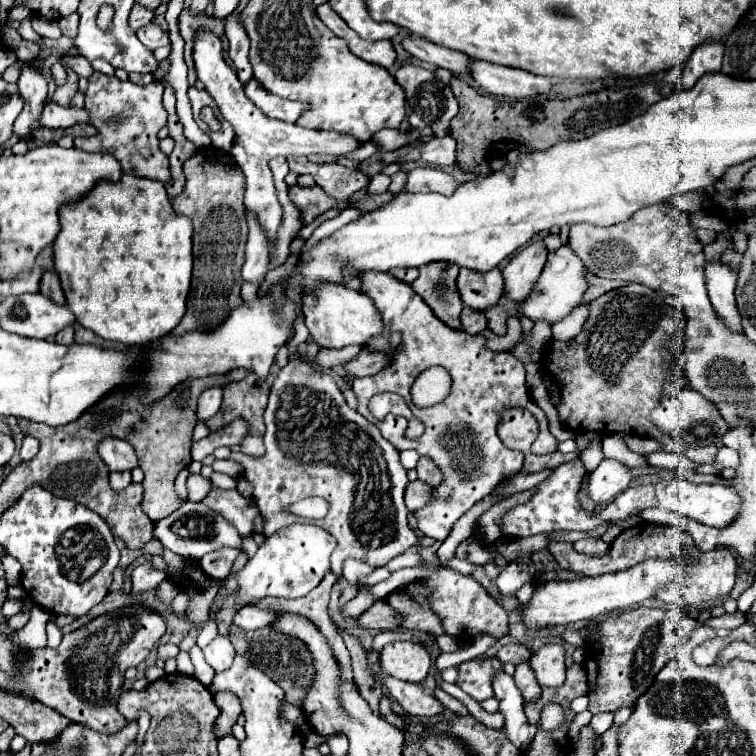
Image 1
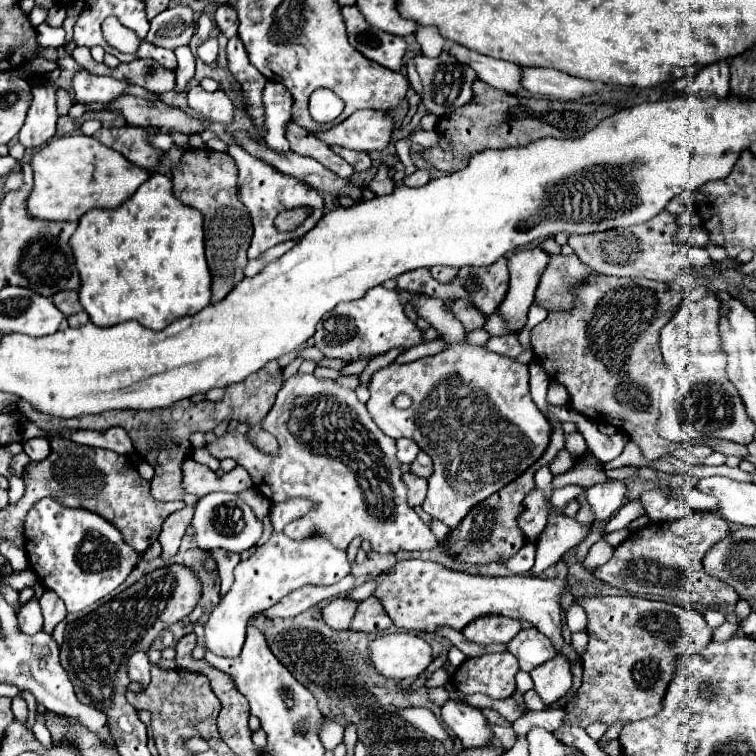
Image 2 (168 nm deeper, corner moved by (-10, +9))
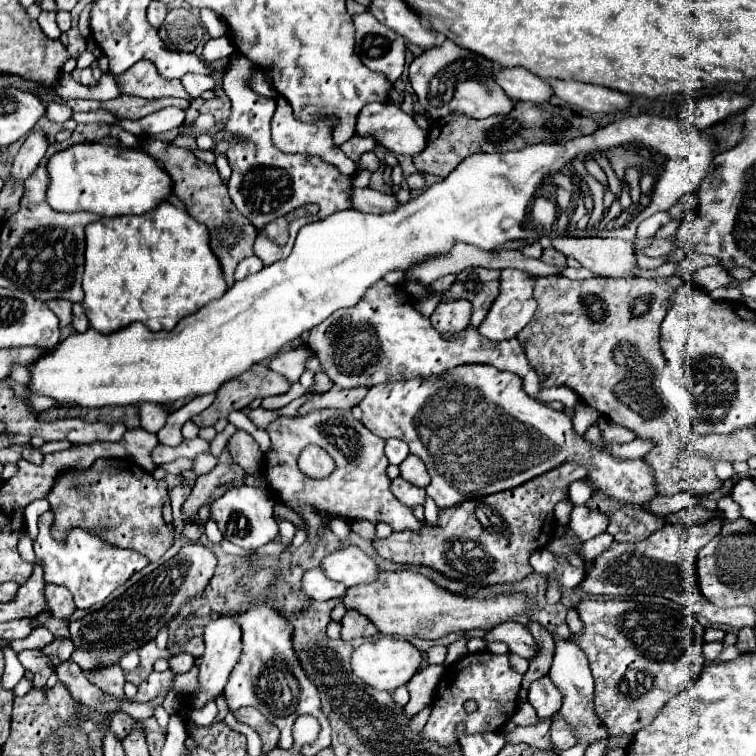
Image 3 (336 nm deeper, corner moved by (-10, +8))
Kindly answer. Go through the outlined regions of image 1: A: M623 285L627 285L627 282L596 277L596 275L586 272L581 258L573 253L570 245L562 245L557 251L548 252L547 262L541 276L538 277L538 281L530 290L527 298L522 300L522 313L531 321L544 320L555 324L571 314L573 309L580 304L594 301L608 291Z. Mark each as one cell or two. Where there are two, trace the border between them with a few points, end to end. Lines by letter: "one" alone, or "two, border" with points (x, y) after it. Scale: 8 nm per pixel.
A: two, border (585, 271), (584, 278), (587, 281), (587, 288), (580, 300), (581, 303)

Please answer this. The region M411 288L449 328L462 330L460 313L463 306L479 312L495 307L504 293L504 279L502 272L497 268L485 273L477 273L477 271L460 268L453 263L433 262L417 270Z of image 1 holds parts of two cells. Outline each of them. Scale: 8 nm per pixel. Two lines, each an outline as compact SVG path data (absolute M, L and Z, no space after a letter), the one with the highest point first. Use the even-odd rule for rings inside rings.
M429 263L429 265L421 266L417 270L416 279L411 284L413 291L420 295L426 305L429 305L436 317L446 323L449 328L455 330L462 330L460 313L463 310L463 302L456 285L459 271L460 267L453 263Z
M460 268L456 285L463 306L479 312L495 307L504 293L504 279L497 268L485 273Z

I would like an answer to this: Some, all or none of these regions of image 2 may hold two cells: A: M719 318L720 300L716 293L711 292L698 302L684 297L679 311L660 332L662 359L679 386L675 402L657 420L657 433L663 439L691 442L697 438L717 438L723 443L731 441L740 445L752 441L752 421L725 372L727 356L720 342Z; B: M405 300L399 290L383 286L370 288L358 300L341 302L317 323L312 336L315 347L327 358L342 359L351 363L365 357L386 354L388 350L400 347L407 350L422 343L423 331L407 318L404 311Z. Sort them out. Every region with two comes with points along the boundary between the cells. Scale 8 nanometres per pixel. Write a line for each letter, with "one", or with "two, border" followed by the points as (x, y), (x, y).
A: one
B: one

